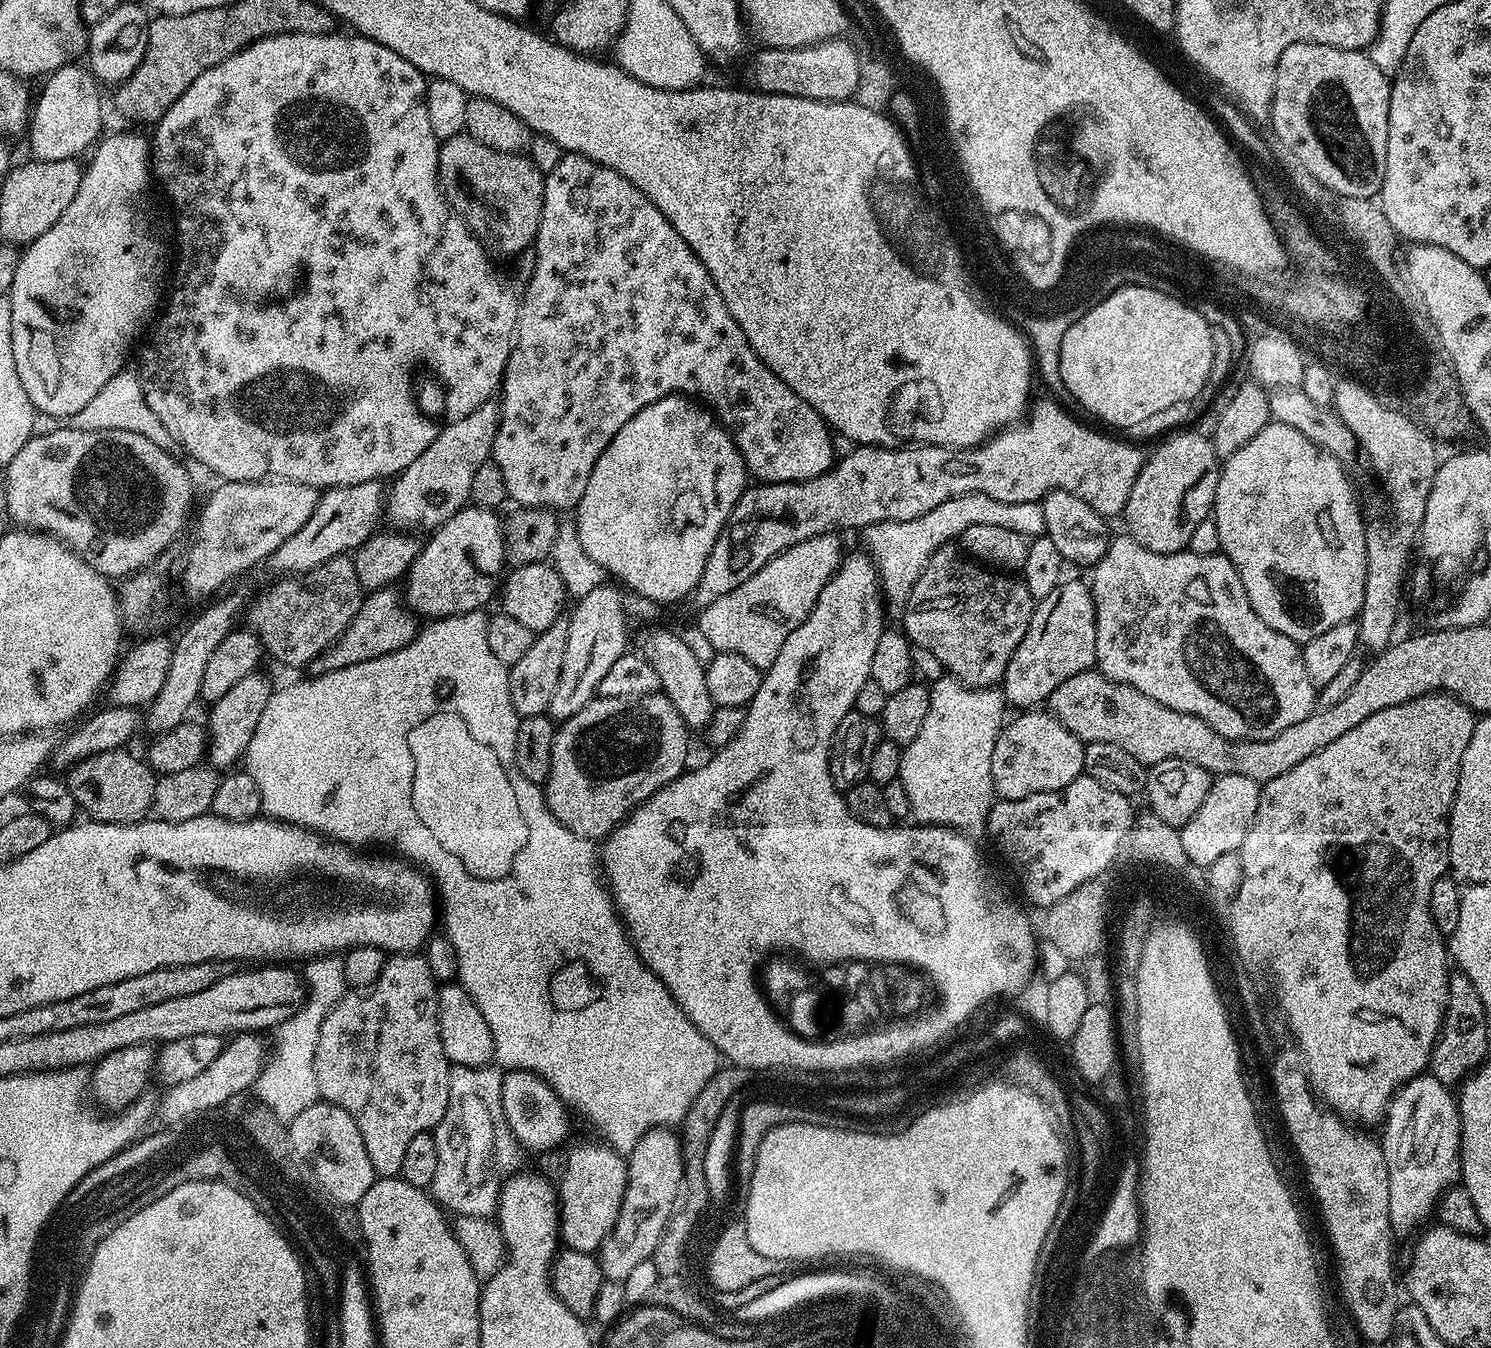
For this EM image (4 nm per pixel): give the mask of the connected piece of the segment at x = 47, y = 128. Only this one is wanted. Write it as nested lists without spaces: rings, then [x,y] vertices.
[[[79,63],[63,64],[57,72],[51,73],[43,81],[44,89],[35,97],[30,113],[30,127],[26,141],[32,147],[31,155],[37,160],[71,160],[79,157],[79,152],[87,153],[97,143],[100,132],[100,91],[101,85],[87,67]]]

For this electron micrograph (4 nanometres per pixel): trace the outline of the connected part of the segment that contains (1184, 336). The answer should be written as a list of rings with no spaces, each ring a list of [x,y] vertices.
[[[1132,284],[1132,292],[1110,293],[1074,322],[1068,340],[1064,340],[1064,380],[1068,380],[1068,388],[1092,412],[1100,412],[1104,420],[1116,420],[1116,427],[1142,422],[1150,414],[1174,406],[1174,402],[1194,398],[1210,374],[1208,360],[1212,360],[1212,348],[1208,348],[1208,328],[1200,324],[1200,316],[1192,316],[1188,308],[1175,308],[1171,298],[1144,300],[1144,292],[1145,285]]]

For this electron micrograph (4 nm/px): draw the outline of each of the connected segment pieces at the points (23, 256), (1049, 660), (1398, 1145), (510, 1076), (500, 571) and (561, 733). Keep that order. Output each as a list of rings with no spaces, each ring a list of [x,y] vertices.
[[[116,132],[113,136],[106,136],[95,145],[91,153],[92,161],[84,168],[84,177],[78,186],[78,194],[74,194],[74,202],[70,202],[66,210],[62,210],[62,218],[58,218],[58,222],[54,222],[54,226],[50,226],[46,234],[42,234],[35,242],[27,245],[21,251],[18,270],[14,274],[14,286],[10,293],[14,366],[18,366],[18,378],[22,378],[22,390],[26,390],[37,412],[45,412],[61,418],[78,414],[78,410],[82,410],[82,406],[86,406],[86,402],[90,402],[90,398],[94,398],[94,394],[98,394],[98,390],[102,390],[102,386],[106,386],[106,382],[110,382],[114,374],[125,371],[127,364],[124,363],[128,360],[128,351],[131,350],[132,343],[139,338],[140,331],[144,327],[145,329],[149,327],[150,321],[157,315],[161,307],[162,297],[166,292],[164,244],[160,241],[159,234],[152,229],[152,224],[148,221],[148,212],[144,209],[144,195],[148,192],[148,180],[150,184],[149,137],[139,136],[136,132]]]
[[[1065,579],[1032,610],[1026,638],[1018,642],[1018,650],[1006,666],[1002,681],[1005,701],[1016,710],[1032,710],[1043,705],[1066,678],[1087,672],[1096,663],[1096,611],[1092,589],[1080,580]]]
[[[1421,1074],[1405,1082],[1388,1104],[1382,1121],[1382,1147],[1390,1182],[1393,1233],[1415,1233],[1423,1229],[1433,1219],[1440,1197],[1457,1183],[1460,1175],[1460,1110],[1457,1097],[1448,1092],[1451,1092],[1449,1085],[1438,1082],[1436,1076]]]
[[[508,1070],[503,1073],[504,1081],[502,1082],[502,1110],[506,1114],[506,1122],[510,1130],[516,1136],[520,1143],[521,1149],[532,1152],[548,1152],[551,1148],[556,1148],[568,1136],[568,1116],[569,1109],[563,1100],[556,1095],[553,1090],[540,1076],[535,1076],[533,1072],[517,1072]]]
[[[465,506],[461,512],[454,514],[454,518],[450,518],[441,528],[435,529],[435,531],[429,535],[432,537],[430,537],[428,541],[426,539],[423,541],[420,553],[414,558],[412,565],[408,567],[408,574],[402,581],[402,599],[404,603],[416,613],[417,617],[441,620],[447,616],[457,616],[458,614],[467,614],[467,612],[478,612],[485,607],[483,604],[486,603],[491,596],[493,599],[493,597],[497,595],[498,589],[502,584],[502,577],[506,572],[506,561],[504,559],[504,529],[502,527],[501,517],[499,515],[496,517],[496,515],[497,513],[491,508]]]
[[[663,694],[637,700],[596,696],[557,727],[554,750],[550,750],[550,774],[542,785],[544,800],[566,830],[593,842],[603,841],[639,804],[686,771],[690,764],[688,736],[690,730]]]

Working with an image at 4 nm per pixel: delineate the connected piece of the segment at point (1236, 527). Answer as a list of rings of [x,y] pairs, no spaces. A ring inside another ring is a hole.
[[[1275,422],[1268,423],[1258,430],[1242,450],[1223,461],[1220,469],[1220,481],[1216,487],[1216,503],[1214,519],[1218,526],[1218,542],[1220,552],[1227,556],[1228,561],[1238,570],[1238,578],[1242,578],[1242,586],[1246,590],[1246,598],[1250,598],[1250,606],[1254,606],[1254,614],[1266,622],[1274,630],[1286,634],[1286,638],[1303,642],[1310,638],[1318,638],[1318,634],[1331,630],[1334,626],[1342,626],[1342,622],[1356,620],[1362,610],[1362,600],[1366,594],[1366,523],[1360,517],[1360,508],[1356,505],[1356,496],[1352,493],[1352,484],[1348,481],[1345,465],[1335,460],[1323,448],[1317,448],[1310,438],[1298,434],[1294,426],[1286,426]]]

